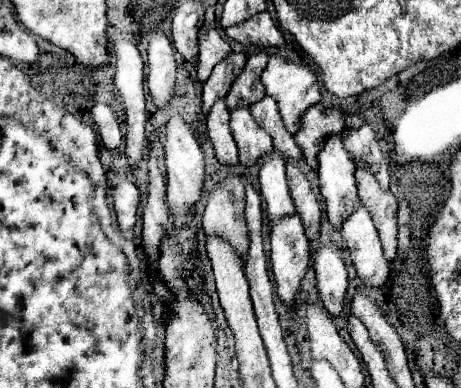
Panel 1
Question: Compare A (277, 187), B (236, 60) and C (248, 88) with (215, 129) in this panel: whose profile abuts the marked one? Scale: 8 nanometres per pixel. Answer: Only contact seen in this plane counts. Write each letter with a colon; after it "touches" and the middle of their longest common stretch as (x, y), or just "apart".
A: apart
B: touches (213, 104)
C: touches (226, 105)

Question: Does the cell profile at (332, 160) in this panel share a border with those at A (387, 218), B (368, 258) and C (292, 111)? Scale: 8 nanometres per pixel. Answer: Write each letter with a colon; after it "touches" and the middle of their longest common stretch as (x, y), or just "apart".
A: touches (356, 187)
B: touches (348, 216)
C: apart

